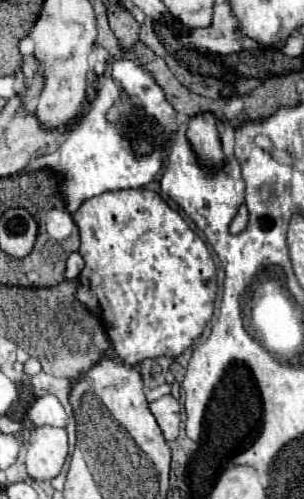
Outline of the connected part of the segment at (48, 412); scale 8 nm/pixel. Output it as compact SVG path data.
M43 394L31 402L29 410L25 412L25 420L31 422L35 428L39 428L39 426L65 426L67 414L55 396Z

